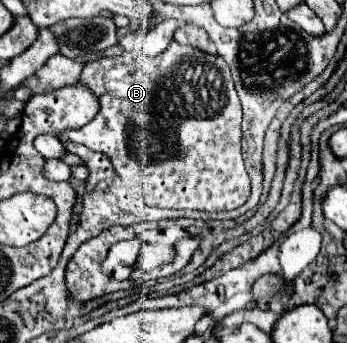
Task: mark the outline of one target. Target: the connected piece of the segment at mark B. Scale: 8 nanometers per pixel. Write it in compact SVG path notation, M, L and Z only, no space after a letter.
M175 39L169 43L169 47L159 53L157 57L147 57L145 61L137 61L137 59L119 59L119 57L105 57L105 59L97 59L93 63L87 63L83 73L81 73L81 81L95 91L95 95L99 95L101 101L101 111L99 115L89 121L87 125L79 127L79 129L71 129L67 133L59 133L59 139L67 139L67 141L75 141L81 143L93 151L105 153L115 171L121 177L121 185L113 191L115 193L115 203L117 207L121 207L121 213L129 213L129 215L145 215L147 207L155 207L155 209L164 209L159 207L173 207L175 211L194 211L185 209L199 209L199 211L229 211L229 209L237 209L239 205L243 205L249 197L249 175L243 167L243 159L241 159L241 103L239 103L239 95L235 91L233 85L233 77L231 77L231 69L229 65L223 61L221 55L215 53L207 53L203 49L197 49L193 45L181 45Z

